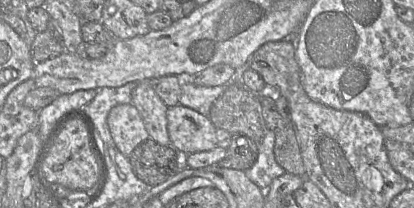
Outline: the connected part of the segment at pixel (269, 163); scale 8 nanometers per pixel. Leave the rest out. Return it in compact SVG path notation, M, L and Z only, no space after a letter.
M266 130L258 143L258 156L254 165L244 171L246 176L262 190L267 190L272 181L286 171L275 159L275 131Z

